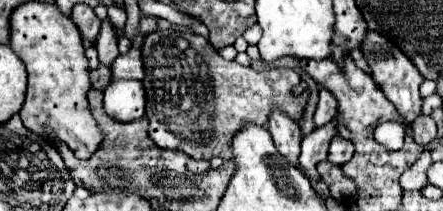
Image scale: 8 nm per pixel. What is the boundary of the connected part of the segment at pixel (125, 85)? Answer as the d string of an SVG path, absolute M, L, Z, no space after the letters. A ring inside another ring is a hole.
M113 80L105 90L105 112L119 122L131 122L145 114L145 88L139 80Z

